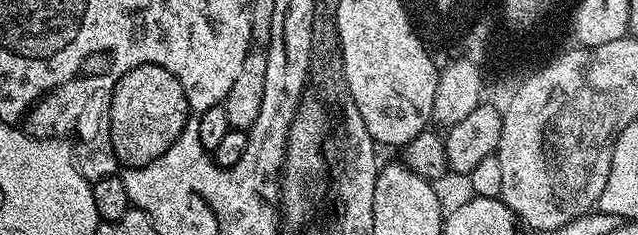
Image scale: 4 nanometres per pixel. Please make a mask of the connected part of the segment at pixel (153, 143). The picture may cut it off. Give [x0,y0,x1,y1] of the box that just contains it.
[109,64,190,169]

